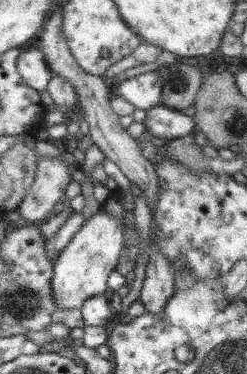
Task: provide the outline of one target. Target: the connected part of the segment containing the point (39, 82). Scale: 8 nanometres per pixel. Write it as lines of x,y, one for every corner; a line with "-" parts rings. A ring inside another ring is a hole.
37,45
21,53
16,59
16,68
27,85
39,92
47,90
47,85
52,79
52,71
46,63
44,53

